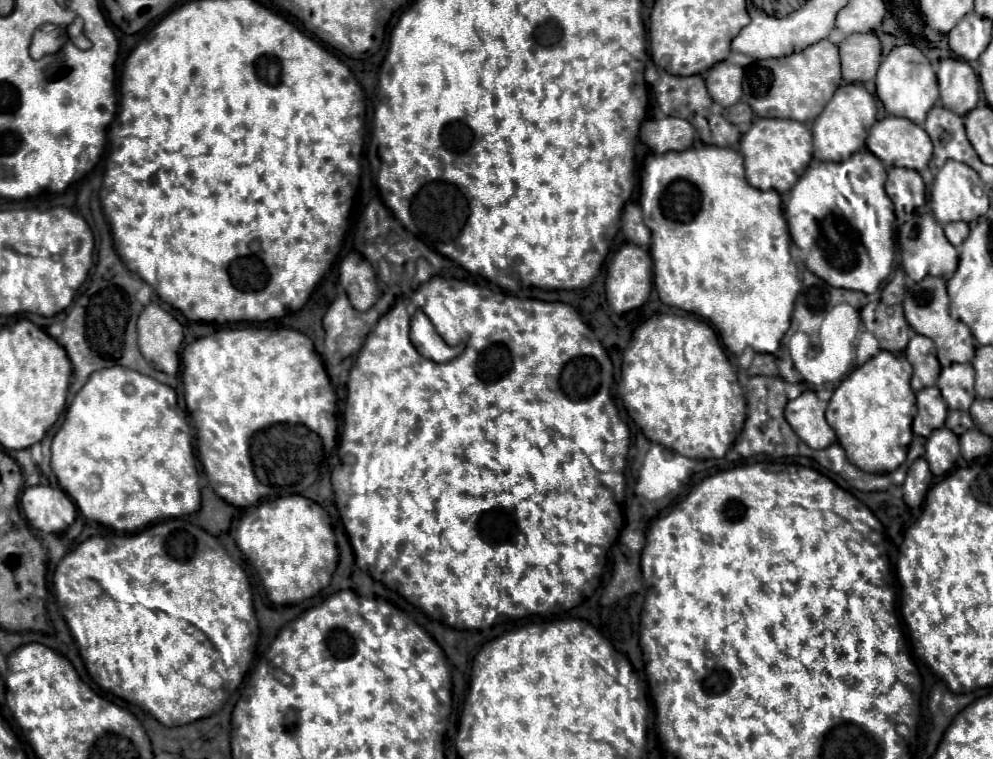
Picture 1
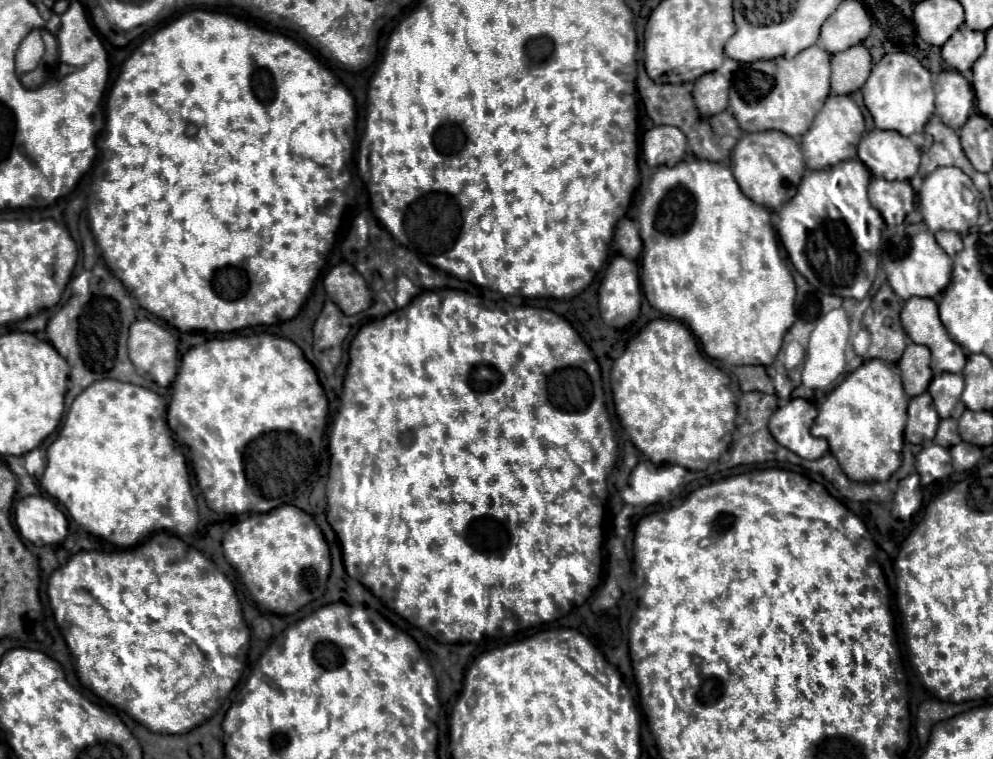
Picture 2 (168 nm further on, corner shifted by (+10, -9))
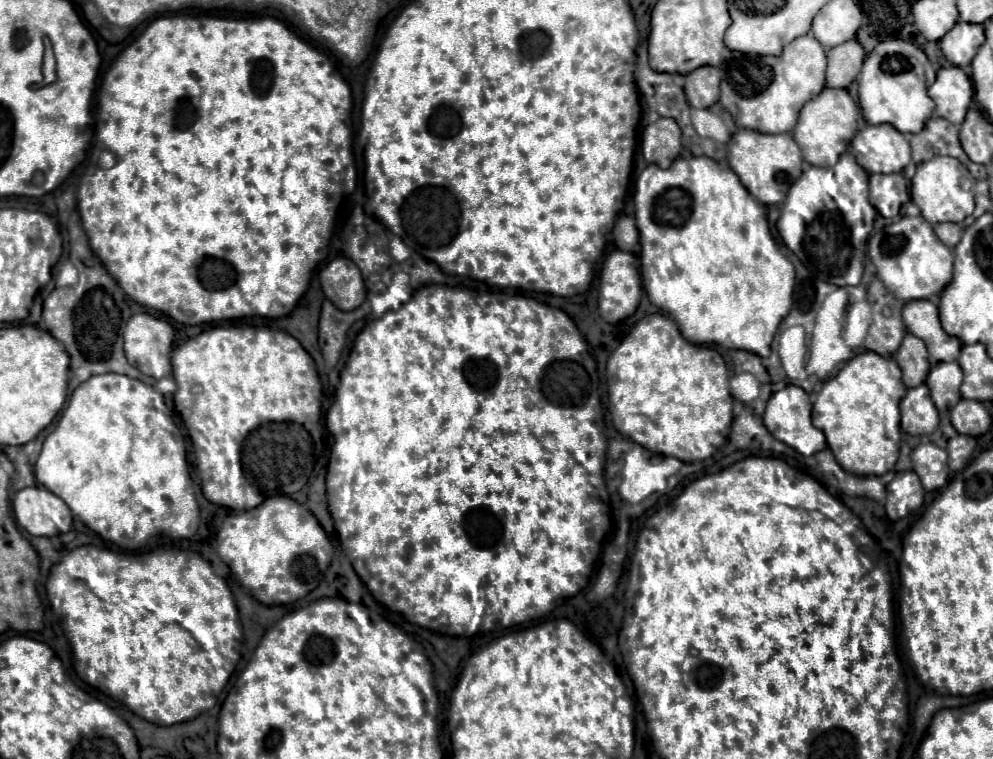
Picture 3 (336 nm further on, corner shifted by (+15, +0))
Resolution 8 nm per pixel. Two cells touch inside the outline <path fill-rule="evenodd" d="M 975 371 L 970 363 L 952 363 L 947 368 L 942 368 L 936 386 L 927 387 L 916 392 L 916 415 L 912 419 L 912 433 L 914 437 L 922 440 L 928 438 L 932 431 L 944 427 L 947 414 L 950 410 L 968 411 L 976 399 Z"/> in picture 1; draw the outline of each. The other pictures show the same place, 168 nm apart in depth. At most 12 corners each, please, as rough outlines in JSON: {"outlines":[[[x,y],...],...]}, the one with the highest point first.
{"outlines":[[[970,363],[942,368],[936,387],[949,410],[968,411],[976,399]],[[936,386],[916,394],[912,433],[922,440],[950,411]]]}

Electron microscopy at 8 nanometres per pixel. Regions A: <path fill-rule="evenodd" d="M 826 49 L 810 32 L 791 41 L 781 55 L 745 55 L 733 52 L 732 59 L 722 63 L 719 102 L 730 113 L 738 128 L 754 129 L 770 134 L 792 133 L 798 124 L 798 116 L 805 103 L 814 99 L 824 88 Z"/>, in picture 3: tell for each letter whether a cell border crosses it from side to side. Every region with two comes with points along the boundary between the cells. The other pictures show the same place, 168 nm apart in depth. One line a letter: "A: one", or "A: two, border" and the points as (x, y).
A: one

